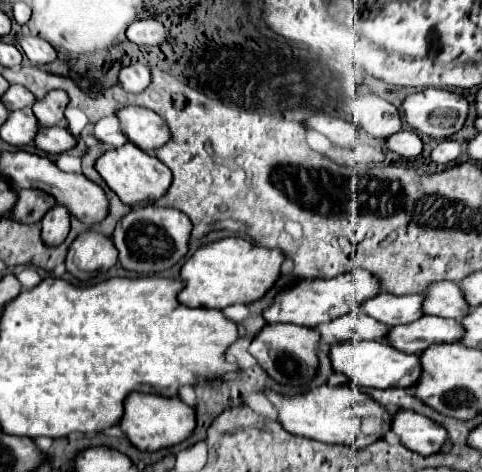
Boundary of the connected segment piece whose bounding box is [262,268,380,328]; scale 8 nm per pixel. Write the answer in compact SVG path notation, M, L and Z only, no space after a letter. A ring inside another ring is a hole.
M356 268L348 274L340 274L334 278L304 278L300 280L300 284L276 294L272 304L264 308L262 316L268 324L284 322L284 324L298 324L298 326L314 328L314 324L334 320L336 316L342 316L360 308L364 300L376 296L378 292L380 288L376 284L376 276L372 276L368 270L362 270L362 268Z

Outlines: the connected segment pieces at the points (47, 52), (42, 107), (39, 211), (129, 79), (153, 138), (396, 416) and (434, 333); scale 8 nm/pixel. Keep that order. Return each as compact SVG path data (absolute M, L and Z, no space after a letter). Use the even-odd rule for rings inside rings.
M24 36L20 40L20 46L22 46L22 52L26 54L26 58L30 60L30 64L34 64L34 66L42 66L42 64L56 60L56 50L42 38Z
M52 90L48 96L34 100L32 112L40 126L54 126L64 118L64 108L68 104L68 96L62 90Z
M18 190L16 194L18 194L18 200L10 214L12 214L12 220L20 224L38 224L48 212L48 208L56 204L52 196L40 190Z
M132 64L120 70L120 84L126 92L142 92L150 84L150 68L144 64Z
M124 106L116 110L116 118L120 120L120 128L128 140L142 150L152 152L160 144L168 142L168 128L164 120L152 110L144 110L140 106Z
M394 408L390 410L390 430L400 438L400 442L424 456L438 452L442 442L446 440L446 430L432 422L430 418L406 410L406 408Z
M422 316L412 324L392 326L384 342L392 348L408 354L420 354L434 342L458 342L462 328L452 318L440 316Z

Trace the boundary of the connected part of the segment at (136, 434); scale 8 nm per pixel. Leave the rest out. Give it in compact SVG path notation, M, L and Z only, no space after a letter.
M132 392L124 400L124 416L118 426L122 428L122 432L128 436L128 440L138 450L152 452L152 450L172 446L172 444L186 440L196 426L196 418L194 418L194 408L184 404L178 396L166 398L166 396L158 396L158 394Z

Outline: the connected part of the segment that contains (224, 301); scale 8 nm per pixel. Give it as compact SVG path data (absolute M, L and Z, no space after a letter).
M222 238L200 246L182 266L180 280L184 288L178 294L178 302L184 306L204 306L222 310L230 304L250 304L264 296L264 292L278 280L280 264L284 256L280 250L258 248L244 238Z

